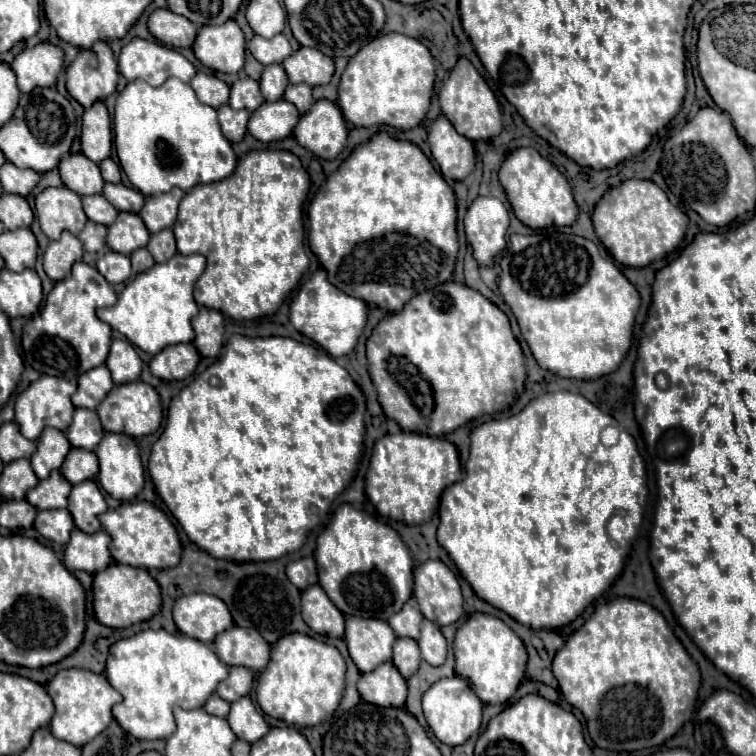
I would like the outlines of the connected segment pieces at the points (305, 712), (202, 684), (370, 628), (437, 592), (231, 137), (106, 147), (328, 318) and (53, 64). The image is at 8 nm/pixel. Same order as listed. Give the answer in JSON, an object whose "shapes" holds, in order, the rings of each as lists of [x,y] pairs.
{"shapes":[[[[287,634],[271,646],[271,660],[257,680],[257,702],[261,710],[295,726],[317,726],[339,706],[345,690],[345,660],[335,646],[307,634]]],[[[143,630],[109,648],[105,674],[109,684],[123,696],[123,702],[113,706],[119,726],[137,740],[167,740],[173,734],[173,706],[183,706],[185,710],[203,708],[217,684],[225,680],[227,668],[213,650],[195,638],[179,632]]],[[[349,616],[345,620],[345,642],[349,648],[349,656],[353,658],[359,672],[371,672],[379,664],[389,662],[391,660],[391,648],[393,648],[395,640],[397,640],[395,632],[383,620],[361,620],[355,616]]],[[[429,560],[415,568],[413,596],[423,616],[439,628],[455,624],[463,614],[459,582],[441,560]]],[[[225,104],[225,106],[221,106],[217,110],[217,114],[219,114],[219,126],[221,126],[223,136],[229,142],[241,142],[243,136],[245,136],[245,132],[247,132],[249,112],[245,112],[245,110],[233,110],[233,108],[229,108]]],[[[103,102],[93,104],[83,114],[83,128],[81,128],[81,152],[99,164],[101,160],[109,158],[113,148],[111,136],[111,118]]],[[[317,270],[295,294],[291,302],[291,324],[297,332],[311,338],[333,358],[351,354],[359,336],[363,334],[367,322],[367,304],[363,300],[353,300],[353,296],[343,294],[341,290],[329,284],[325,270]]],[[[41,42],[17,54],[11,68],[17,74],[17,86],[23,94],[37,86],[55,86],[63,68],[63,50],[49,42]]]]}

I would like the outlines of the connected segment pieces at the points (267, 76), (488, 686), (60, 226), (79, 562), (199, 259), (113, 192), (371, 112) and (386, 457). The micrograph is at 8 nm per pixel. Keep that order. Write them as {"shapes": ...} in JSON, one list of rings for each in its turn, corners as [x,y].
{"shapes":[[[[271,64],[269,68],[263,68],[259,86],[261,86],[261,94],[267,102],[281,100],[287,84],[289,84],[289,80],[287,80],[285,70],[281,68],[281,64]]],[[[471,614],[457,630],[455,642],[455,674],[465,678],[483,704],[505,704],[525,678],[527,652],[521,638],[499,618],[489,614]]],[[[67,186],[45,188],[35,198],[35,208],[41,230],[49,240],[59,240],[65,230],[77,234],[87,224],[87,216],[81,208],[81,196]]],[[[81,530],[71,532],[71,540],[63,552],[63,564],[75,572],[85,570],[97,574],[111,564],[109,556],[109,534],[99,530],[95,534],[85,534]]],[[[175,254],[165,264],[155,264],[149,272],[137,274],[135,280],[129,282],[125,290],[119,294],[117,304],[109,308],[99,308],[97,314],[103,322],[107,322],[113,330],[125,336],[131,344],[149,354],[157,354],[171,344],[191,342],[191,320],[199,312],[199,306],[193,300],[193,286],[203,270],[205,258],[201,254]]],[[[105,184],[103,196],[119,210],[119,212],[139,212],[145,198],[135,188],[127,188],[123,184]]],[[[391,32],[377,36],[353,56],[341,76],[339,108],[353,126],[391,126],[411,130],[425,118],[435,86],[435,60],[419,40]]],[[[399,432],[375,442],[365,492],[381,516],[405,524],[423,524],[437,510],[441,492],[457,480],[461,480],[461,464],[457,448],[449,440]]]]}

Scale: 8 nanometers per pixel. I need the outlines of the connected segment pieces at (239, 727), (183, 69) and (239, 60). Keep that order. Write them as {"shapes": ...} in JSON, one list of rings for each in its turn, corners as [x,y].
{"shapes":[[[[243,696],[241,700],[231,704],[231,712],[227,716],[227,722],[229,722],[231,730],[235,732],[235,736],[239,740],[249,742],[249,744],[257,742],[269,730],[269,724],[257,712],[257,708],[253,706],[249,696]]],[[[133,38],[119,54],[119,72],[129,80],[145,80],[149,86],[161,86],[167,78],[175,76],[189,82],[195,76],[193,64],[173,48],[159,42]]],[[[227,20],[217,28],[199,28],[193,52],[203,66],[237,74],[245,66],[245,36],[235,20]]]]}

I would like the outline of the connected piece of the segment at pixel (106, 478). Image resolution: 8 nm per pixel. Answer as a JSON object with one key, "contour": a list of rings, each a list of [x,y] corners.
{"contour":[[[107,432],[95,448],[99,460],[99,484],[117,500],[133,500],[143,490],[143,466],[135,438]]]}

